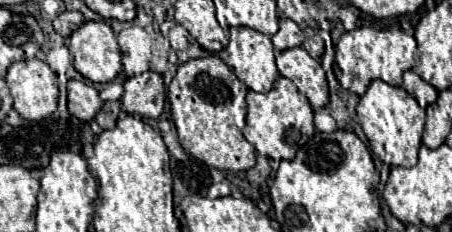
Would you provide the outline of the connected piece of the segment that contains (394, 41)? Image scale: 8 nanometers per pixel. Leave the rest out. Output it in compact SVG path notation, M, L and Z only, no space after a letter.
M371 26L355 28L341 36L335 48L333 71L345 90L363 96L373 80L383 80L391 86L401 86L403 72L415 66L415 50L415 38L407 36L403 30L375 30Z

